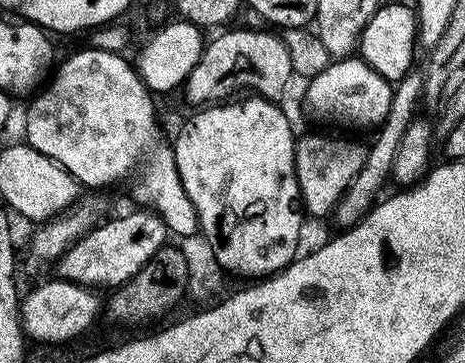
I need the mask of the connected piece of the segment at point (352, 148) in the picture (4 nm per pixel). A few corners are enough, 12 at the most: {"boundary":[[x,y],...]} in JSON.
{"boundary":[[307,133],[295,142],[299,200],[332,214],[367,149]]}

